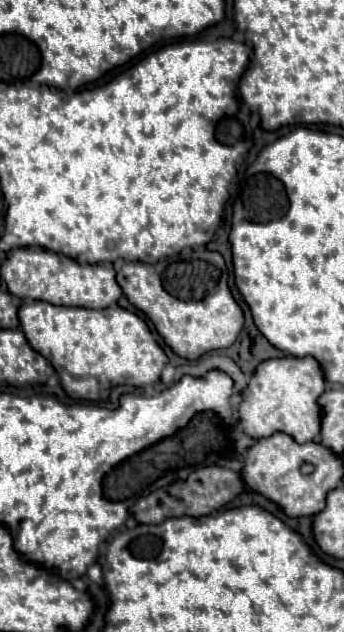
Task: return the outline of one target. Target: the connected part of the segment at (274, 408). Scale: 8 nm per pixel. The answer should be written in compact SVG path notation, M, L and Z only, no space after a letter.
M313 356L305 358L271 358L261 362L255 368L247 388L241 394L239 408L239 426L245 436L253 440L267 438L275 432L289 434L297 444L311 442L319 434L319 406L317 398L325 390L325 380L321 368Z

